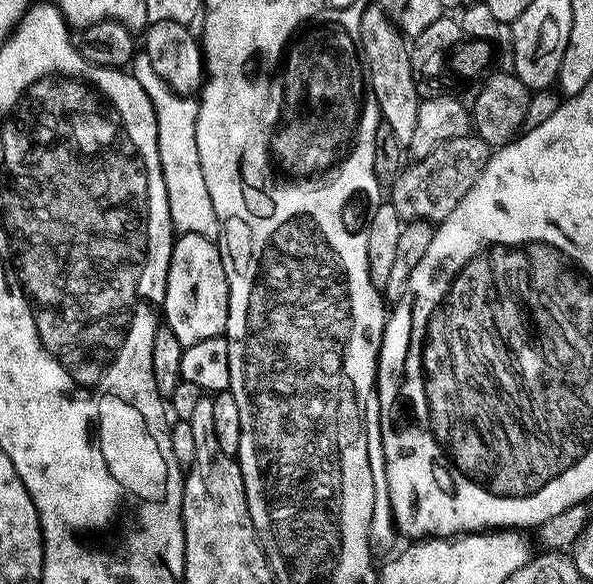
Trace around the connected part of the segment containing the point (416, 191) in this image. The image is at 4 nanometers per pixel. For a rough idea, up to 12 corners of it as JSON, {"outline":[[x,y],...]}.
{"outline":[[456,137],[391,183],[402,220],[436,224],[475,184],[491,148]]}

